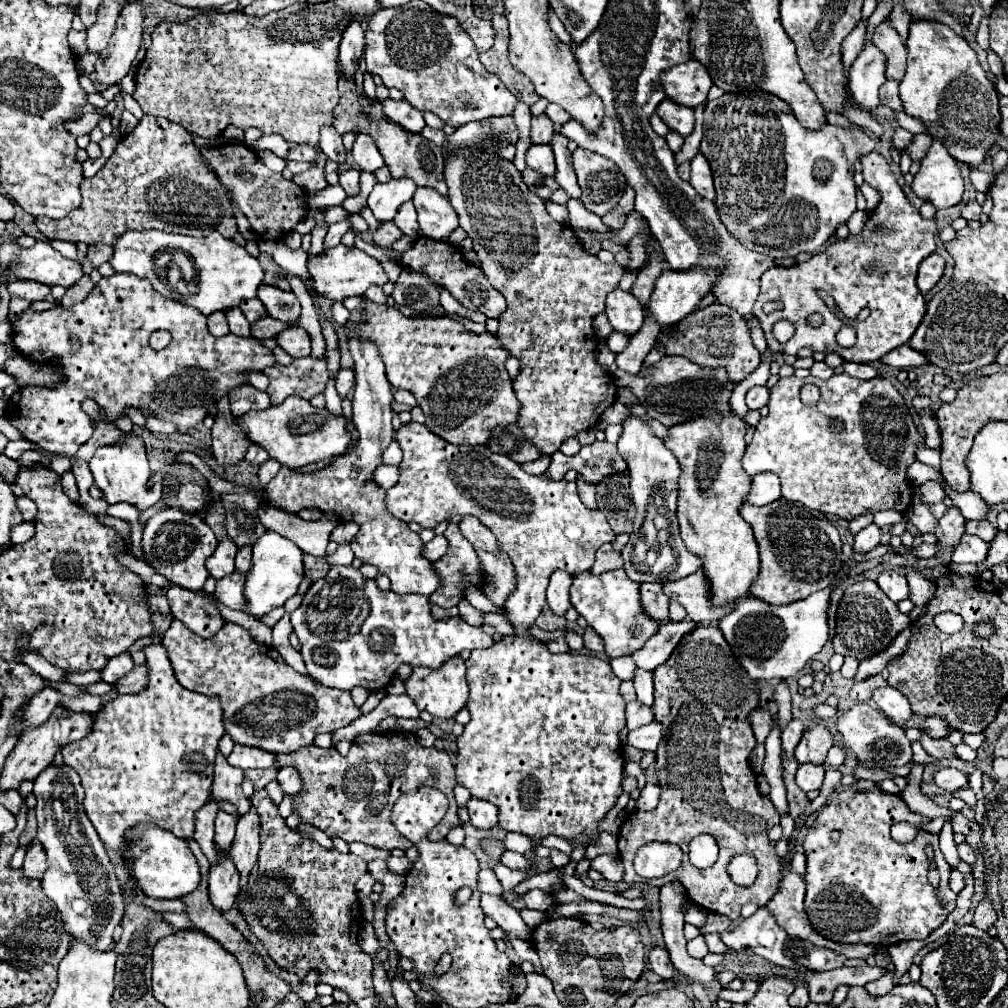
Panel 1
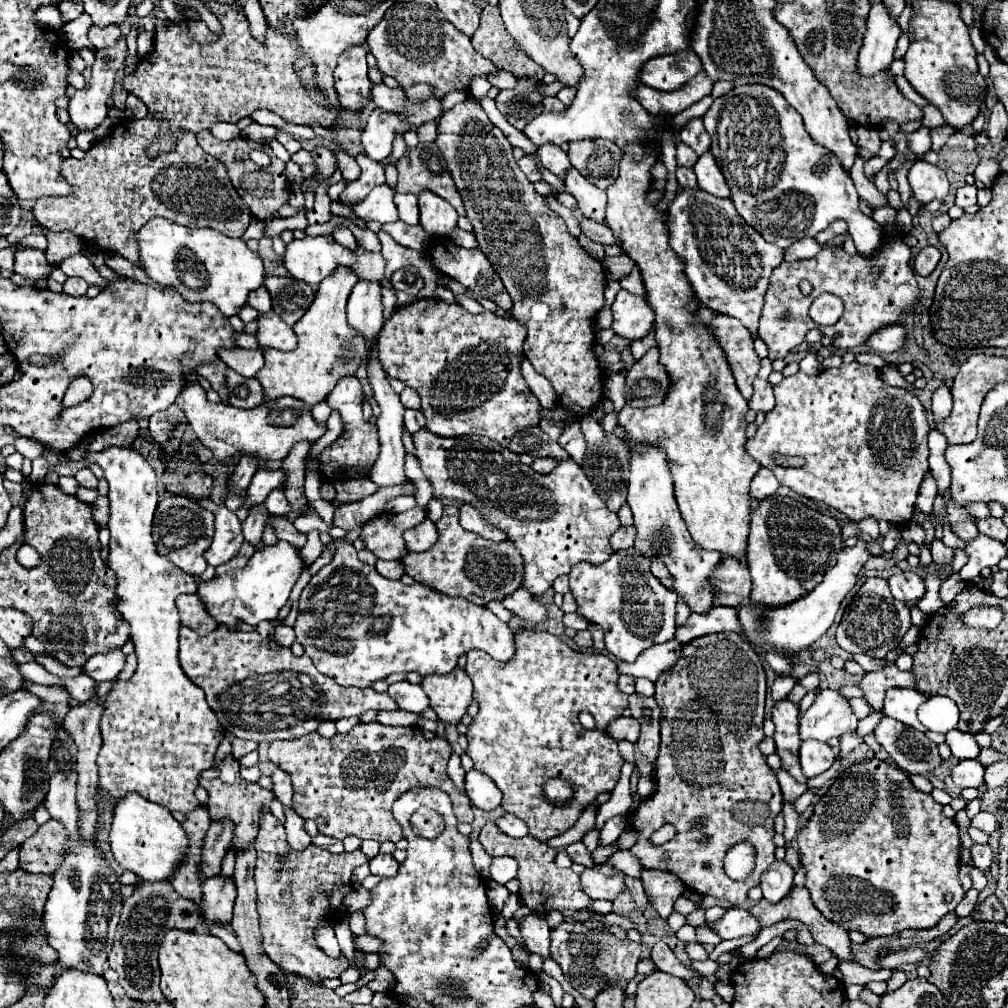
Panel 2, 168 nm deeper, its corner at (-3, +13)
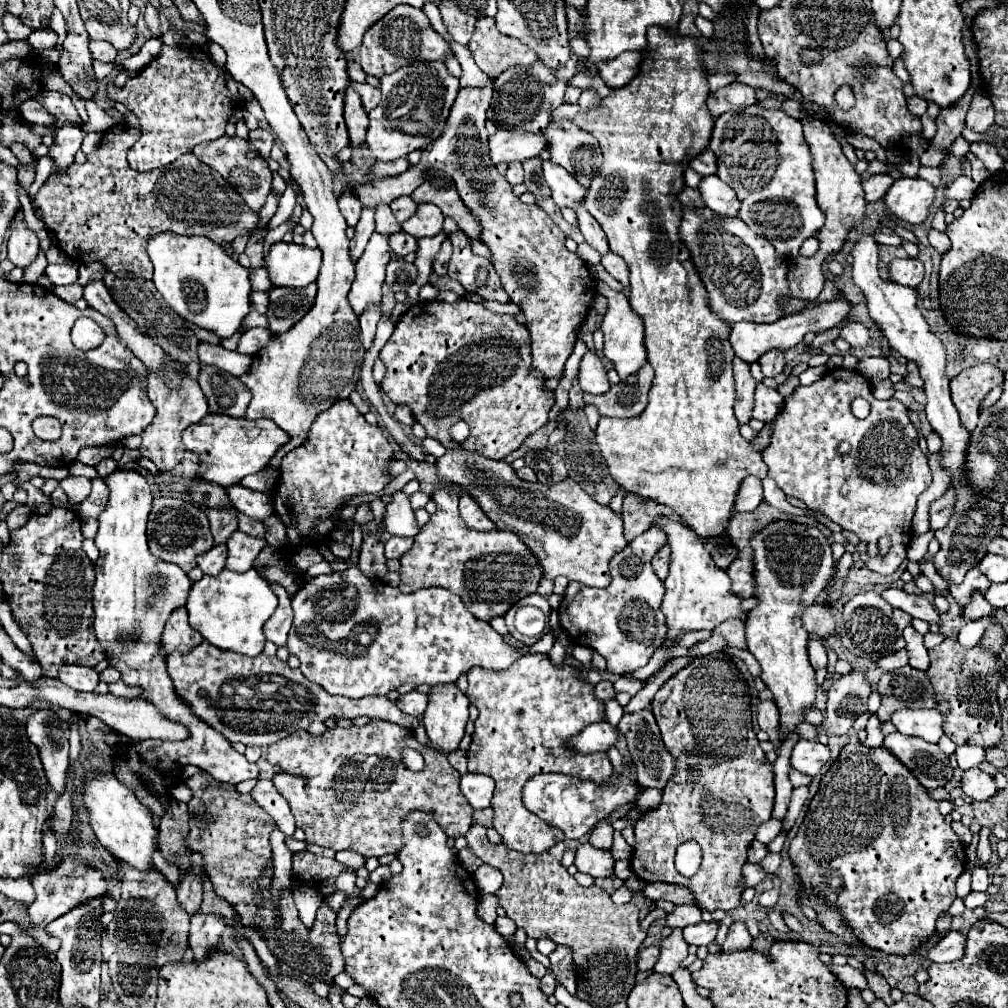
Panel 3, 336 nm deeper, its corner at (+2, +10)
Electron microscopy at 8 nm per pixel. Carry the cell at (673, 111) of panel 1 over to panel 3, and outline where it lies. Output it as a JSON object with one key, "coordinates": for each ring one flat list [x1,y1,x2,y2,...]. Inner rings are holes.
{"coordinates":[[705,150,703,154,699,154,699,158,691,160,691,168,703,178,711,176,711,174,717,174,717,158,711,150]]}

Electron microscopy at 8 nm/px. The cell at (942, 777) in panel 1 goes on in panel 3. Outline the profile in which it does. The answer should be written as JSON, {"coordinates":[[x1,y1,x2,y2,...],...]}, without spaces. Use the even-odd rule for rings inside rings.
{"coordinates":[[971,768,963,774,961,790,973,800,989,800,989,798,997,796,997,792,999,792,995,780,979,768]]}

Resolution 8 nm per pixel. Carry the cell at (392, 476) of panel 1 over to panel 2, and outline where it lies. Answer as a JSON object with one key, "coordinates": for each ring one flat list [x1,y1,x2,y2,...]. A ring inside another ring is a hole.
{"coordinates":[[372,355,372,363,368,363,368,377,370,377,370,385,374,391,374,399,380,407,380,415,376,421,378,429,378,437,380,437,380,455,376,459,376,463,370,467,370,479,382,487,382,485,398,485,404,483,404,445,402,445,402,415,404,415,404,405,400,403,400,397,390,389,388,381,386,381,386,373,380,367,376,355]]}

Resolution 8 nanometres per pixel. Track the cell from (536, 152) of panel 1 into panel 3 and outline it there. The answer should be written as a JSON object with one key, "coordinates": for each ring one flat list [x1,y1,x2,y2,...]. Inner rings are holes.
{"coordinates":[[545,160,543,162,543,176,545,176,545,180,553,192,553,200,559,208,575,210,583,202,585,188,567,170]]}

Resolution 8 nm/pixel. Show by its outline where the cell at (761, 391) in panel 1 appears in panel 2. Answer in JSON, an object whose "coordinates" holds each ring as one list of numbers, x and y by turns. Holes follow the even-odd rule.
{"coordinates":[[760,377,754,379,754,393,748,401,750,409,754,411,768,411,774,407,774,395,772,395,772,385]]}

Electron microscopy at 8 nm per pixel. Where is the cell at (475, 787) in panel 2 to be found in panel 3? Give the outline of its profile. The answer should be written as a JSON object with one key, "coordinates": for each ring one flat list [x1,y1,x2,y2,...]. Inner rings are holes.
{"coordinates":[[467,772,461,776,461,792,475,810,489,808,493,798,493,786,493,780,483,774]]}

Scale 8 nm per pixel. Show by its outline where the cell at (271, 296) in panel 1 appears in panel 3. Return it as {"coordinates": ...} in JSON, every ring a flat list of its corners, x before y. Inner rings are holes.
{"coordinates":[[317,284,307,288,271,288,269,290,269,330,273,334,283,334,293,328,313,306,317,296]]}

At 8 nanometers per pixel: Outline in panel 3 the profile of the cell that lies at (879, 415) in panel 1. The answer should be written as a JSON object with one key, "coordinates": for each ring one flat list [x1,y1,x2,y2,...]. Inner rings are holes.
{"coordinates":[[835,368,827,372,819,382,811,386,799,386,789,398,785,398,783,410,775,418,771,444,763,450,763,462,769,466,769,478,785,492,805,502,809,510,817,510,831,518,845,530,859,536,873,548,867,548,869,562,865,566,877,574,893,574,907,558,907,542,911,538,911,520,915,514,917,498,931,484,931,468,927,456,917,444,917,430,907,416,907,408,899,400,877,400,871,392,871,384,855,370],[853,398,867,398,871,404,871,414,863,420,851,414],[881,536,891,536,891,550,885,558,877,554,877,540]]}

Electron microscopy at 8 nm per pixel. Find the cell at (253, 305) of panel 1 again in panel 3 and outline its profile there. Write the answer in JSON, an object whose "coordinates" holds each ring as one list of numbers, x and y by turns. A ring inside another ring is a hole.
{"coordinates":[[253,292,251,294,251,306,259,314,265,314,267,312,267,306,269,306,269,296,265,292]]}

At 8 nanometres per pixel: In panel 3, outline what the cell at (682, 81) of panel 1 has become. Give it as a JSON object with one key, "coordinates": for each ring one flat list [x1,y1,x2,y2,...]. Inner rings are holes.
{"coordinates":[[627,52,621,54,613,60,603,60,599,62,599,76,601,80,609,86,609,88,621,88,627,82,631,82,631,78,637,76,639,72,639,62,641,62,641,52]]}

